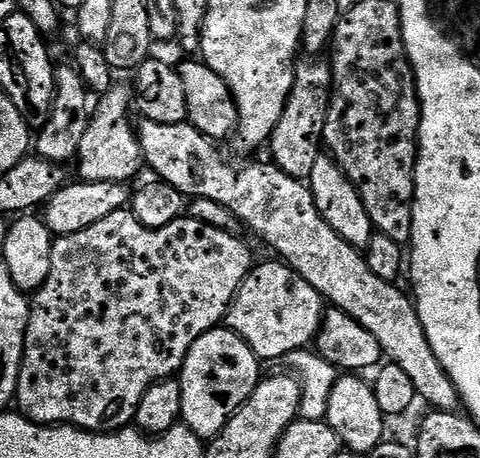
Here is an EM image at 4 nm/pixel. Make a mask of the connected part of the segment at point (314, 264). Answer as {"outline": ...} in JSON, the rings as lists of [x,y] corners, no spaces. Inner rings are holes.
{"outline":[[[145,119],[139,120],[136,125],[138,142],[142,148],[142,159],[147,170],[151,169],[157,180],[176,187],[183,198],[212,199],[212,203],[220,203],[220,207],[228,207],[232,215],[243,226],[247,225],[260,240],[275,249],[277,256],[290,268],[295,269],[303,279],[312,283],[312,287],[322,296],[323,302],[333,308],[344,311],[364,331],[376,335],[376,343],[380,343],[385,360],[400,367],[412,379],[412,387],[419,398],[422,397],[430,404],[434,411],[454,411],[459,408],[458,392],[440,359],[436,359],[436,351],[432,351],[432,343],[428,343],[428,335],[420,323],[418,306],[409,296],[406,297],[397,289],[393,281],[385,281],[376,277],[369,267],[365,256],[352,243],[340,239],[332,227],[320,215],[316,207],[316,199],[312,195],[306,181],[297,181],[292,175],[280,171],[280,167],[273,163],[265,165],[262,161],[254,161],[251,165],[242,165],[237,169],[232,162],[217,149],[211,138],[205,137],[201,131],[190,124],[189,120],[180,123],[156,123]]]}

